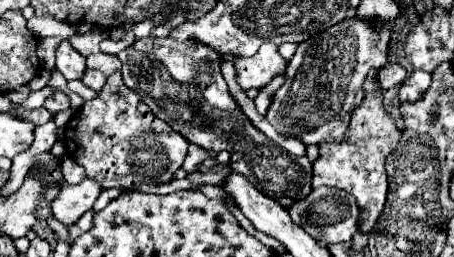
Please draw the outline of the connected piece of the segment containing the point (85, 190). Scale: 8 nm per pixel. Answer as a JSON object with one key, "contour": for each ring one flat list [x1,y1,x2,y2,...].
{"contour":[[85,179,77,185,63,185,53,205,55,219,65,225,73,225,83,213,91,211,99,193,101,187,97,183,91,183,91,179]]}

